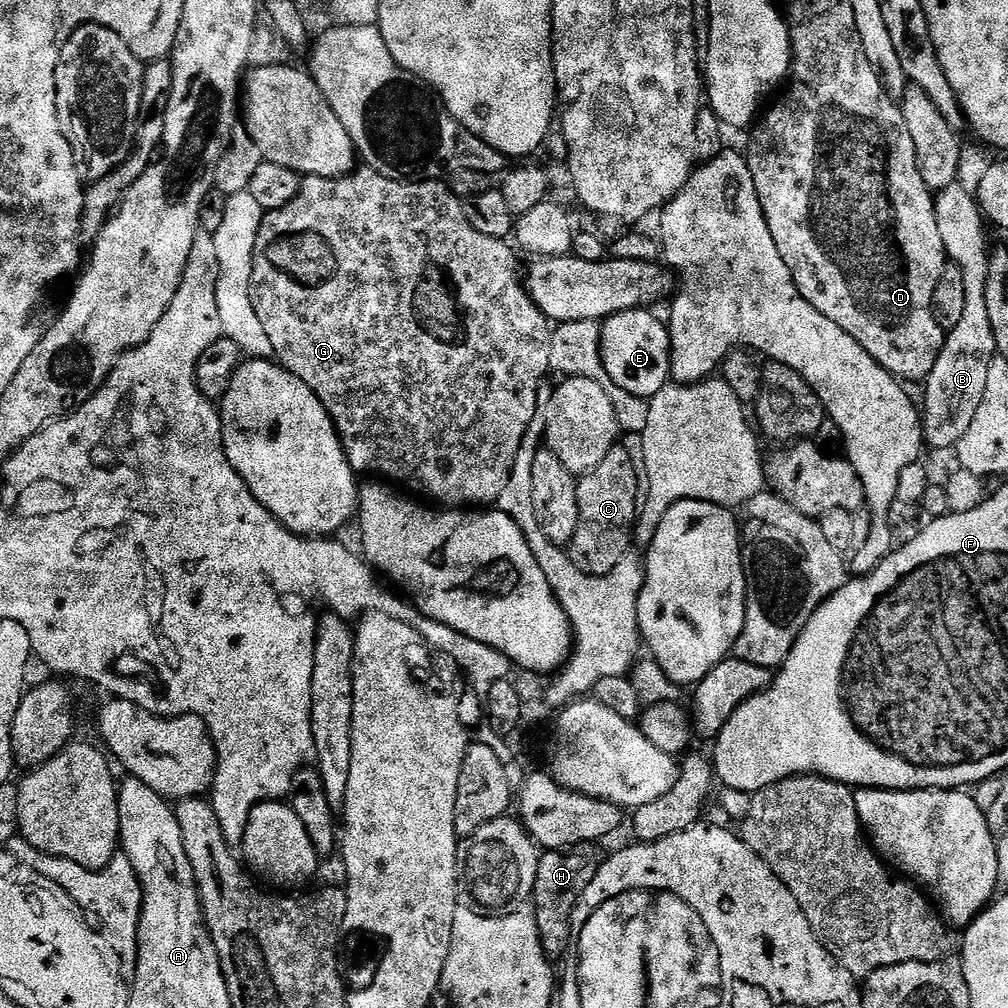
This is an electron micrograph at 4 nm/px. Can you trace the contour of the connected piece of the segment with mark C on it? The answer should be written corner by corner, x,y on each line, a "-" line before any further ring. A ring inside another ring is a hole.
617,446
594,466
594,470
583,473
576,485
578,494
578,530
570,545
572,560
586,576
602,577
610,574
622,558
629,555
634,544
638,505
642,500
642,476
638,471
638,460
623,446

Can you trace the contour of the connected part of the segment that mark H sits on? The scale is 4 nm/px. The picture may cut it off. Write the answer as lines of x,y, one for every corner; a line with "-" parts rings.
595,843
579,844
567,850
548,850
541,855
536,875
534,915
540,926
540,941
549,958
563,957
569,951
568,943
574,940
572,911
578,908
584,892
594,882
602,863
602,855

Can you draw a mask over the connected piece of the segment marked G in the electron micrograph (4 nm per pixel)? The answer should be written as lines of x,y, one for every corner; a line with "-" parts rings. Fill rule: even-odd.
367,166
357,167
347,176
305,176
294,202
282,206
282,210
264,213
258,242
254,246
254,311
266,329
270,346
274,346
280,367
306,382
306,386
319,396
336,427
353,472
373,472
376,475
373,477
383,478
393,485
405,484
410,491
437,500
432,502
440,506
492,506
507,490
516,455
524,444
524,435
532,419
538,416
536,403
540,400
540,383
544,375
549,375
552,366
554,331
548,317
532,301
516,256
517,249
508,240
489,238
466,222
464,205
447,183
430,179
419,182
391,180

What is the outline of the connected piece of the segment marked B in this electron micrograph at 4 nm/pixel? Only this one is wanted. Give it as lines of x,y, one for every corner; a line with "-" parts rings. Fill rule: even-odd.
957,182
935,193
938,234
942,234
945,257
962,270
966,282
966,307
958,326
944,337
944,345
938,354
934,370
930,370
924,388
922,403
922,427
927,447
955,449
960,439
970,430
978,406
982,406
982,394
986,394
986,378
990,375
990,362
998,354
994,342
994,330
990,326
990,310
986,308
988,282
988,257
990,243
984,213
971,191
967,192

